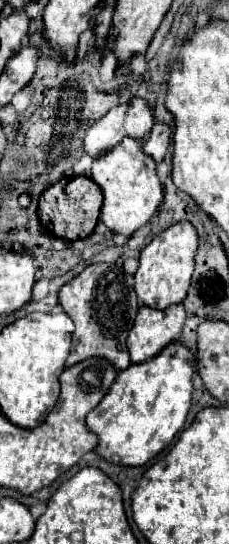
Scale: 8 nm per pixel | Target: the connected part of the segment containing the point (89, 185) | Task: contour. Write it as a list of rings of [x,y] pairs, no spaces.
[[[72,176],[62,178],[58,184],[42,192],[38,204],[38,218],[54,236],[66,242],[74,242],[80,238],[88,238],[94,232],[100,216],[100,206],[102,206],[100,188],[96,188],[96,184],[86,176]]]

